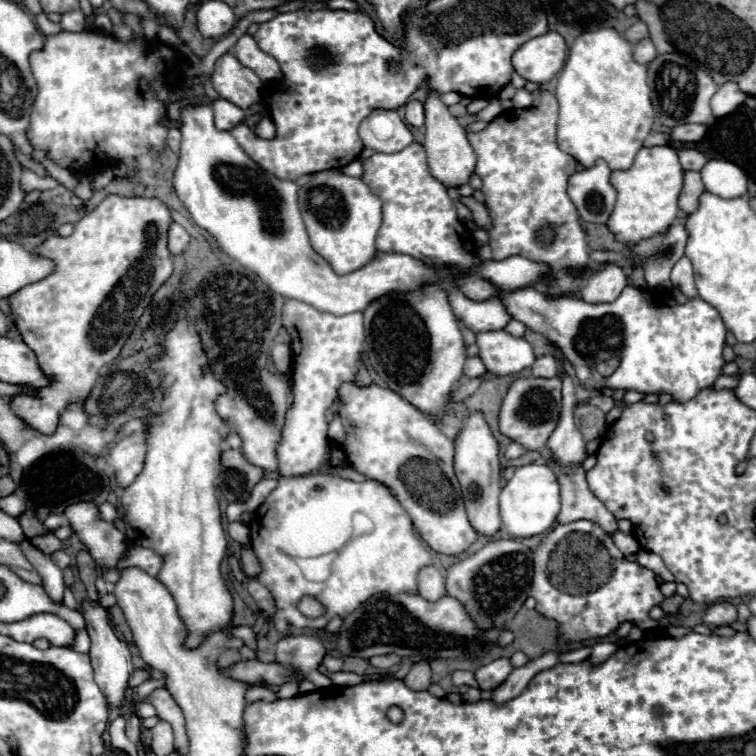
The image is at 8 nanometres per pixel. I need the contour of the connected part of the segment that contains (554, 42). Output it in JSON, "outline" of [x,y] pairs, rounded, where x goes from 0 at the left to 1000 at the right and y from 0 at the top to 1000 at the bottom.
{"outline":[[[722,42],[717,48],[693,56],[677,74],[680,93],[698,108],[722,111],[741,93],[749,79],[749,56],[738,42]]]}

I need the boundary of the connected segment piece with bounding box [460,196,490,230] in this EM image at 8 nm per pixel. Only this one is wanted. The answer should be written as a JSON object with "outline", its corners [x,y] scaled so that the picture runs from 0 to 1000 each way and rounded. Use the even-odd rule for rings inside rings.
{"outline":[[[611,259],[608,267],[624,280],[624,288],[627,288],[627,294],[630,294],[635,302],[640,302],[640,304],[648,302],[648,286],[646,286],[640,270],[635,270],[632,265],[627,265],[624,259]]]}

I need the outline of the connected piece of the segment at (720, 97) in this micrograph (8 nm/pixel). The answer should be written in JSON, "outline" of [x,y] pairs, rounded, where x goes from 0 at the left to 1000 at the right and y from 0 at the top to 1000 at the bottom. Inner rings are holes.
{"outline":[[[960,108],[960,111],[955,111],[955,114],[947,119],[947,124],[944,124],[942,132],[939,132],[942,151],[944,151],[947,156],[955,156],[955,153],[971,148],[971,146],[984,135],[984,130],[987,130],[987,124],[976,116],[976,111]]]}

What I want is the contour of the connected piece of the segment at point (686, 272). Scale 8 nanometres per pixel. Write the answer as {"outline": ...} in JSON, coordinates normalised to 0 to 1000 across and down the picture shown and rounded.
{"outline":[[[902,339],[902,341],[894,347],[894,352],[889,354],[886,368],[889,368],[889,376],[892,376],[894,381],[899,381],[910,394],[921,394],[921,392],[923,392],[923,386],[921,386],[921,381],[918,381],[915,349],[913,349],[913,344],[910,344],[907,339]]]}

